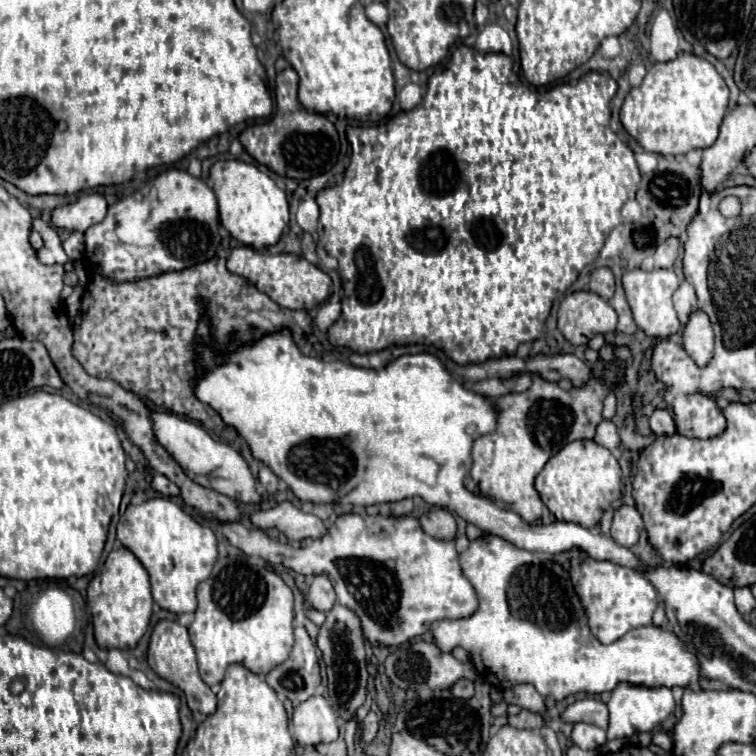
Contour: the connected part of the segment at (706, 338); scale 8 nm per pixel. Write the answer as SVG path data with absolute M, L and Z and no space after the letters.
M698 309L688 315L688 323L682 329L682 347L700 367L704 367L712 359L714 333L704 311Z

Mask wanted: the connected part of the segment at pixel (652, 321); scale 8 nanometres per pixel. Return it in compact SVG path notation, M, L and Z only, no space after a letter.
M634 269L634 271L624 273L622 285L624 285L624 291L626 291L628 305L632 309L636 325L646 335L656 337L656 339L666 339L680 329L680 319L678 319L674 303L672 303L672 293L676 291L678 283L680 281L678 281L678 277L672 269L652 269L652 271Z

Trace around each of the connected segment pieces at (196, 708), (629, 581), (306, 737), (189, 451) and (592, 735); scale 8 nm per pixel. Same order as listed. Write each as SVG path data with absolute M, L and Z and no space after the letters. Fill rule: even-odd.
M158 621L152 629L150 637L150 649L148 649L148 665L162 677L168 679L170 683L178 685L188 699L188 707L192 713L200 715L210 715L216 709L216 695L212 689L200 679L198 675L198 665L196 665L196 653L188 637L188 629L178 625L176 621Z
M578 551L578 557L570 559L570 579L588 615L590 631L600 643L614 643L628 631L652 623L658 607L656 589L640 571L620 567L612 561L596 561L584 555L584 551Z
M322 695L300 703L292 715L292 735L302 747L332 743L338 739L338 719Z
M150 409L150 419L152 419L152 429L158 439L158 443L172 455L172 459L184 469L184 473L200 483L202 487L220 491L228 495L230 499L240 499L246 505L256 505L258 503L258 493L256 493L256 479L252 477L248 463L244 457L234 451L232 447L214 441L198 423L182 419L178 415L166 413L166 411L154 411ZM214 475L214 479L212 479Z
M576 723L572 729L572 741L580 749L598 749L606 741L606 731L590 723Z

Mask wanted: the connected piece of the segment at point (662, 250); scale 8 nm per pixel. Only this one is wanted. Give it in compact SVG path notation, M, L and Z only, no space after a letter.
M670 237L662 245L658 245L658 249L654 253L654 267L672 267L672 263L678 255L678 247L680 247L680 241L674 237Z

